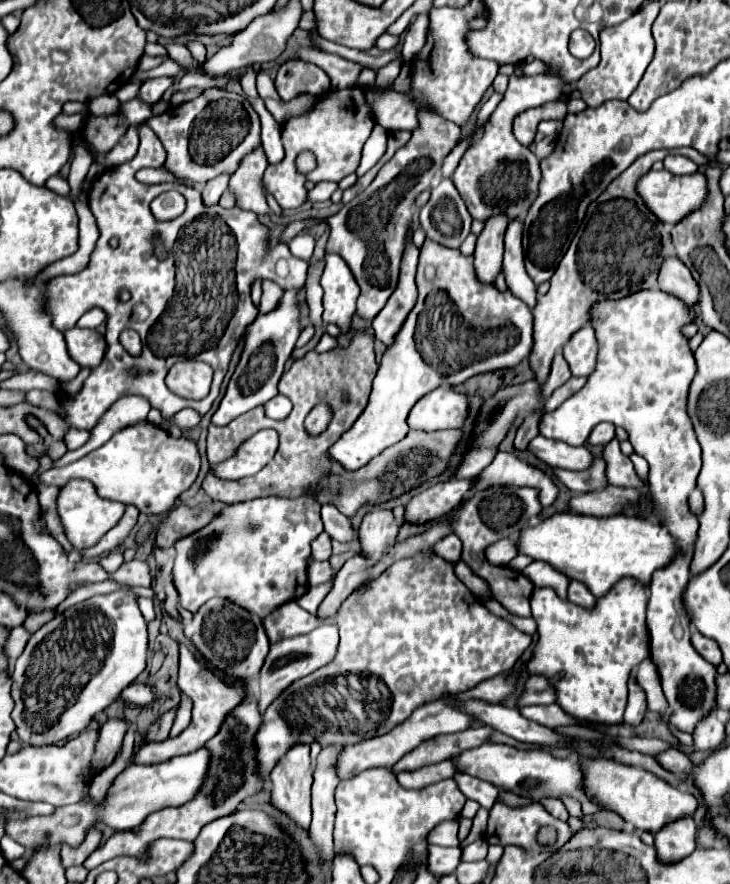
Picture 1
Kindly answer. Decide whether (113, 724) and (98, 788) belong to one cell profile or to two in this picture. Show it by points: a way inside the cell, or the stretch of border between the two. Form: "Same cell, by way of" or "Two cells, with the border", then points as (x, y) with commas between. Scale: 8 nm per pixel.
Two cells, with the border (94, 774), (101, 773), (109, 767), (114, 762), (115, 757), (120, 754), (123, 739), (129, 728), (129, 722)

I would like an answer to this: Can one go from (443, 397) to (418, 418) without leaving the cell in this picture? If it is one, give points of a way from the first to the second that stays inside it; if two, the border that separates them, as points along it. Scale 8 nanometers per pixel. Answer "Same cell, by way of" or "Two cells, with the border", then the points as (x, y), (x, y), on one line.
Same cell, by way of (438, 418)

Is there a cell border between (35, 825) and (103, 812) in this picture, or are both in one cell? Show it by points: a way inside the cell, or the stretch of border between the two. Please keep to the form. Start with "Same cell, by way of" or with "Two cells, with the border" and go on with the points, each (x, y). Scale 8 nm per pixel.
Same cell, by way of (65, 812)

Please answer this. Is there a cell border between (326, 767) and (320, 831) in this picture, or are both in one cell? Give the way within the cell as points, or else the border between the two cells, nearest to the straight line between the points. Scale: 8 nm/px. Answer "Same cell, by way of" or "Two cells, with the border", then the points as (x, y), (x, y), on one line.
Same cell, by way of (325, 799)

